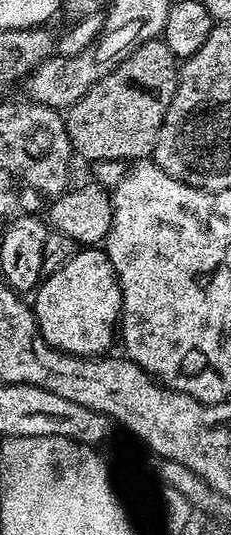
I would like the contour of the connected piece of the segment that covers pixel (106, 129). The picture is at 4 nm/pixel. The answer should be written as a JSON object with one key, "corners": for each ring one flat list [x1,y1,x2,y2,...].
{"corners":[[123,60,116,66,110,74,105,74,84,94,74,106,68,107,67,117,65,118,65,127,69,133,69,139,73,145,74,151,78,155,81,154,85,158,89,158,90,163,102,162,103,160,145,160,152,155,153,150,157,146,157,133,161,130,161,126,165,123,165,114,169,111,171,100,177,91,177,79,179,77,179,66,176,61,168,60,169,62,129,62,133,60]]}

